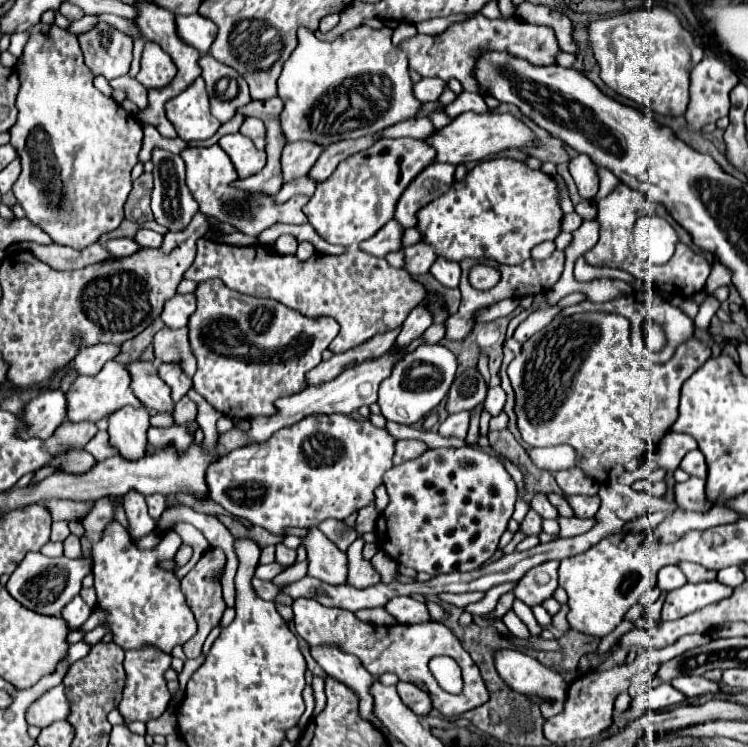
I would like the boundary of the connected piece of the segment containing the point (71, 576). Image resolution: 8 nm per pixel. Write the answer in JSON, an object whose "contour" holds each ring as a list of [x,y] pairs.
{"contour":[[[32,552],[32,554],[26,554],[26,558],[14,570],[14,574],[6,584],[6,590],[28,610],[34,610],[44,616],[60,616],[62,608],[80,592],[82,578],[90,572],[92,572],[90,556],[70,560],[66,556],[48,558],[40,552]]]}

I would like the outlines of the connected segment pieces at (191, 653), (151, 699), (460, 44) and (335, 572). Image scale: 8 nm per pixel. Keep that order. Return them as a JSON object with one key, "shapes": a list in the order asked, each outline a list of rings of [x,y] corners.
{"shapes":[[[[211,548],[208,552],[201,557],[196,566],[182,578],[182,592],[186,596],[186,602],[190,606],[190,610],[194,612],[196,616],[196,622],[198,622],[198,632],[182,646],[184,648],[184,654],[188,658],[198,658],[202,654],[202,646],[204,646],[204,640],[206,636],[220,624],[220,618],[226,610],[226,604],[222,600],[222,588],[220,588],[219,574],[223,570],[226,564],[226,557],[224,552],[219,548]]],[[[146,646],[144,650],[128,650],[126,660],[124,660],[124,670],[126,670],[126,686],[124,686],[122,700],[118,705],[118,710],[124,718],[126,724],[140,720],[148,722],[152,718],[160,718],[164,710],[168,708],[168,688],[164,680],[164,672],[170,668],[170,656],[160,654],[160,650]]],[[[474,14],[470,20],[450,26],[438,38],[418,34],[416,38],[402,42],[400,48],[406,50],[410,68],[420,72],[422,76],[438,76],[444,82],[448,82],[450,78],[458,78],[464,90],[478,94],[480,88],[476,88],[476,78],[472,78],[472,56],[470,56],[476,54],[476,50],[504,50],[516,54],[518,58],[528,58],[528,62],[540,66],[554,64],[554,56],[560,52],[552,28],[532,26],[522,20],[490,20],[482,14]]],[[[310,528],[310,534],[302,542],[308,548],[308,574],[334,586],[348,584],[348,558],[336,548],[318,528]]]]}

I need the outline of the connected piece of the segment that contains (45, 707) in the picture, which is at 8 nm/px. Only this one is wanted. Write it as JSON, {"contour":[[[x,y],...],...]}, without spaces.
{"contour":[[[62,684],[44,692],[26,710],[26,722],[38,728],[50,726],[56,720],[66,720],[66,716],[68,716],[68,698],[64,694]]]}

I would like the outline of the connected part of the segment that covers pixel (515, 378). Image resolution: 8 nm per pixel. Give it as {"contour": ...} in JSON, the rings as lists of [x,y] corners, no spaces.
{"contour":[[[584,312],[554,318],[546,328],[522,344],[522,352],[508,366],[522,440],[530,446],[572,446],[580,456],[576,468],[594,482],[608,484],[610,470],[618,464],[622,454],[642,458],[654,452],[660,438],[678,418],[678,394],[682,384],[710,358],[710,354],[710,346],[692,336],[676,348],[668,362],[656,364],[630,354],[630,322],[624,316]]]}

